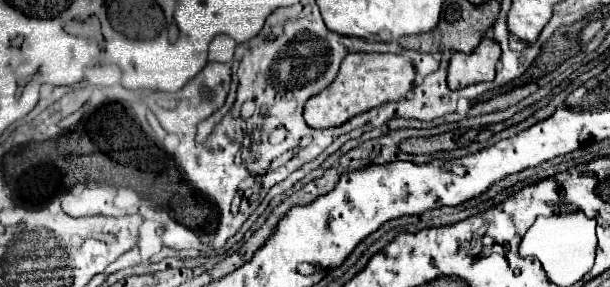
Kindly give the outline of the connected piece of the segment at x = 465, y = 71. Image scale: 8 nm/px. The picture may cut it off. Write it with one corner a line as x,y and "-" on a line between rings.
484,38
470,54
452,52
448,64
450,90
458,90
476,82
494,80
498,60
500,60
500,46
496,40
490,38

